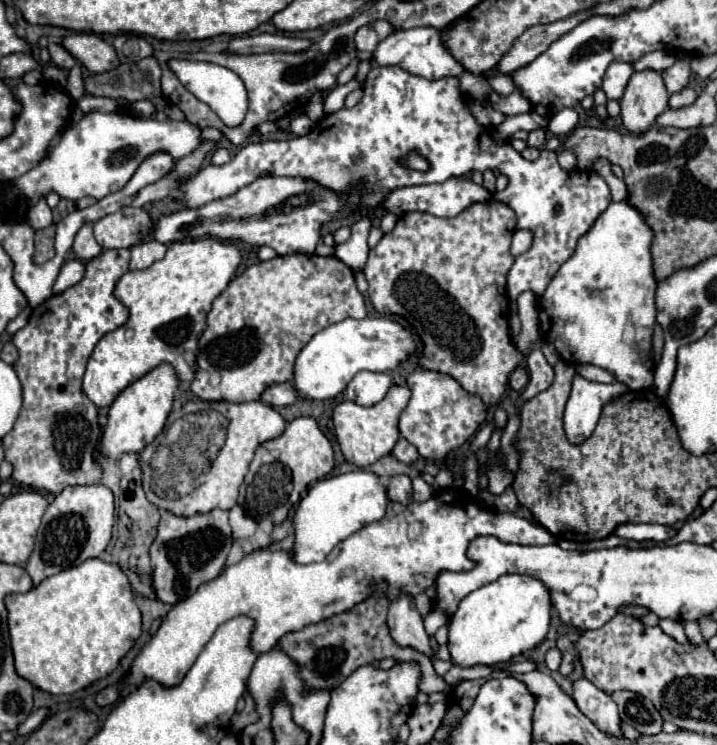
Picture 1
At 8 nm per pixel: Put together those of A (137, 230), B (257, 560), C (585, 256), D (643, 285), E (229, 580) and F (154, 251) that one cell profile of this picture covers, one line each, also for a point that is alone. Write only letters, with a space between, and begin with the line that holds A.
A
B E
C D
F

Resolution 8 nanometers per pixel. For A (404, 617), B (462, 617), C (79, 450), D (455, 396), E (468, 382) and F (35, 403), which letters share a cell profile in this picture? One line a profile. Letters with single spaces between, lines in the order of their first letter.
A
B
C F
D
E

